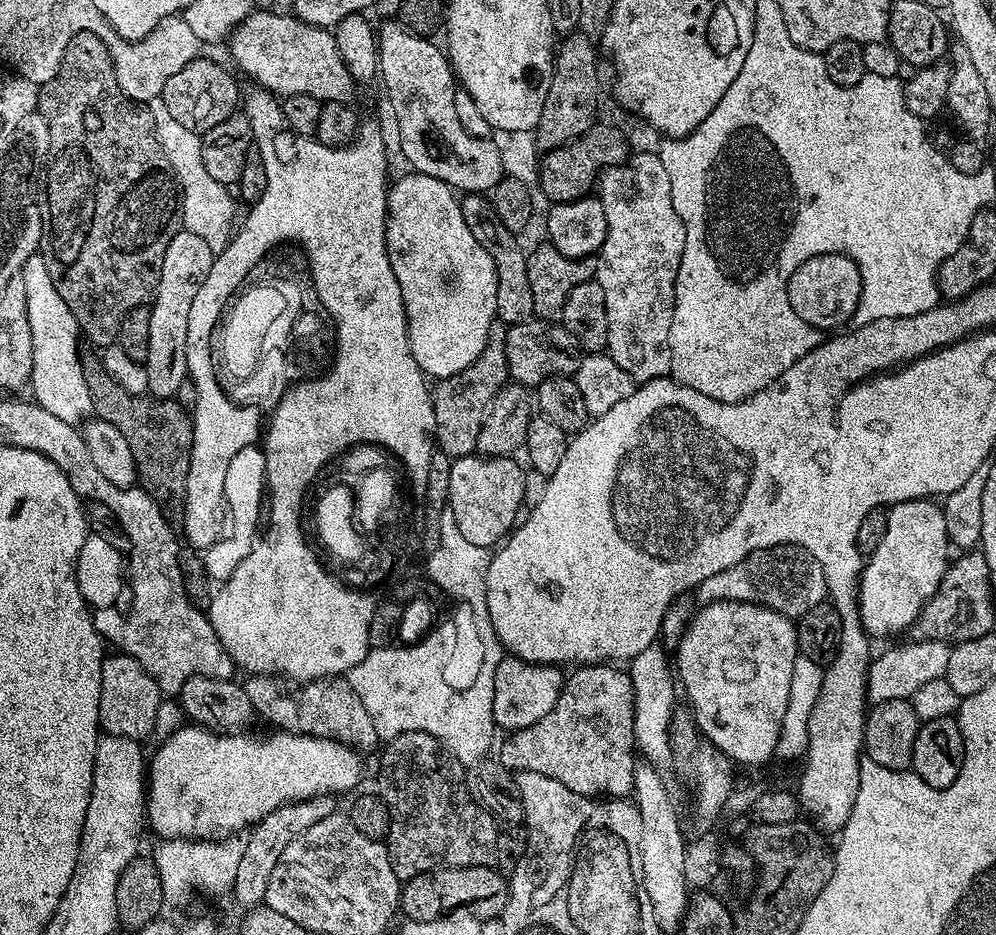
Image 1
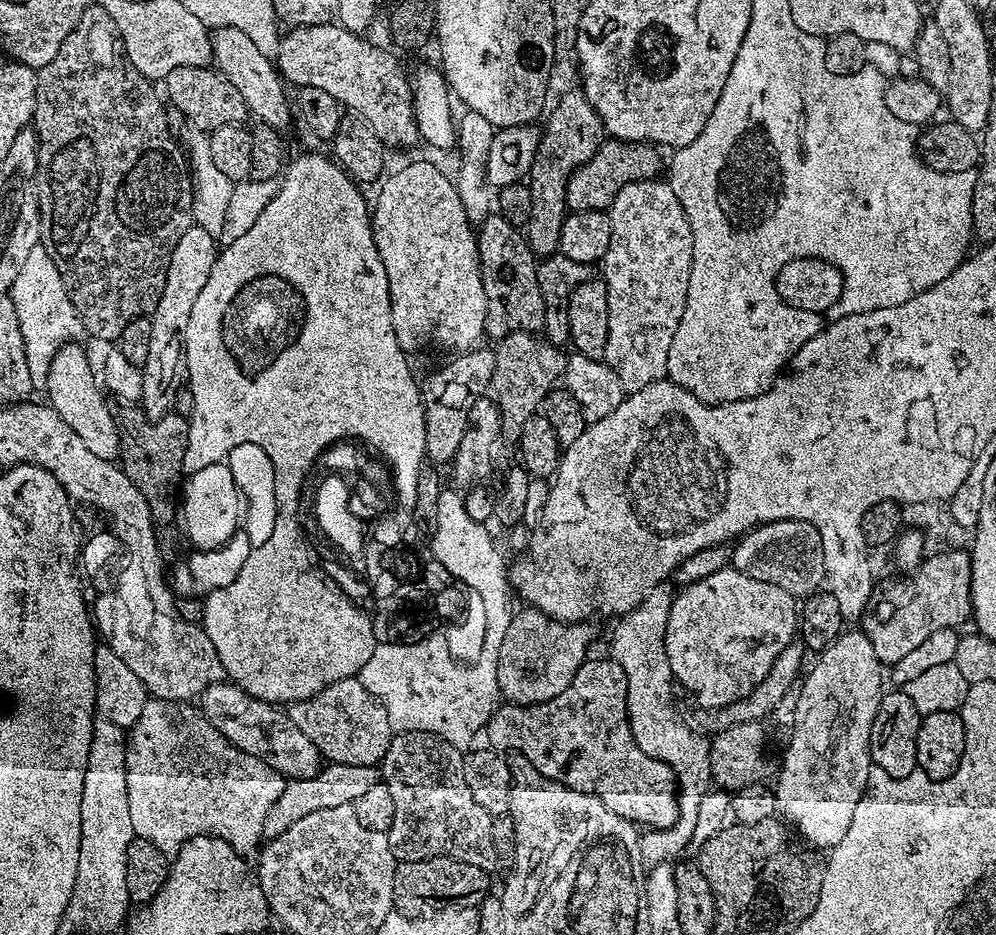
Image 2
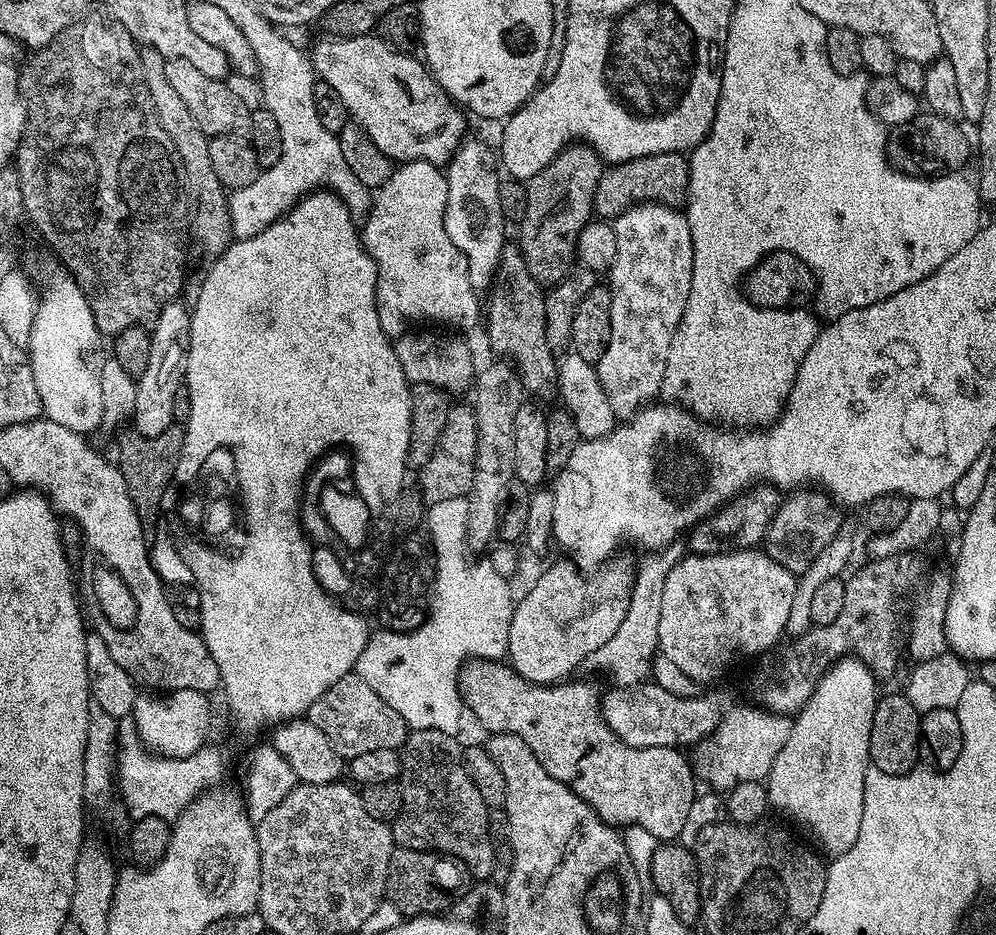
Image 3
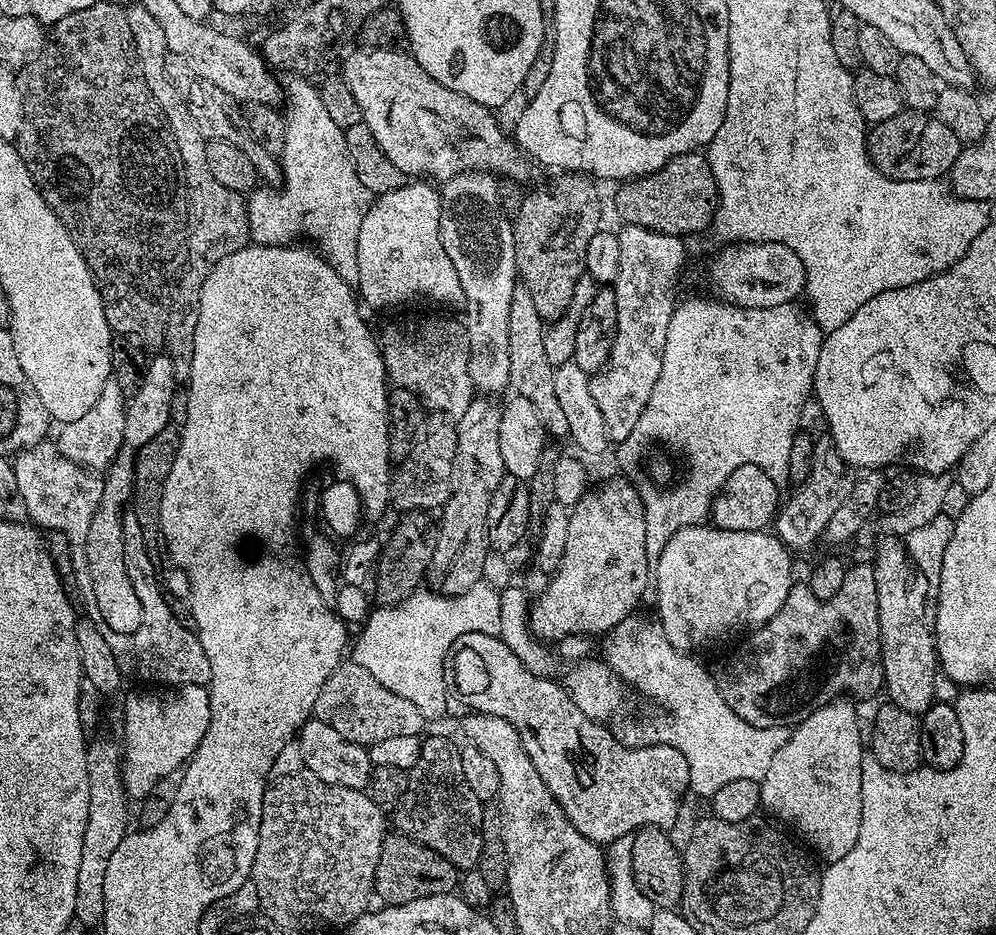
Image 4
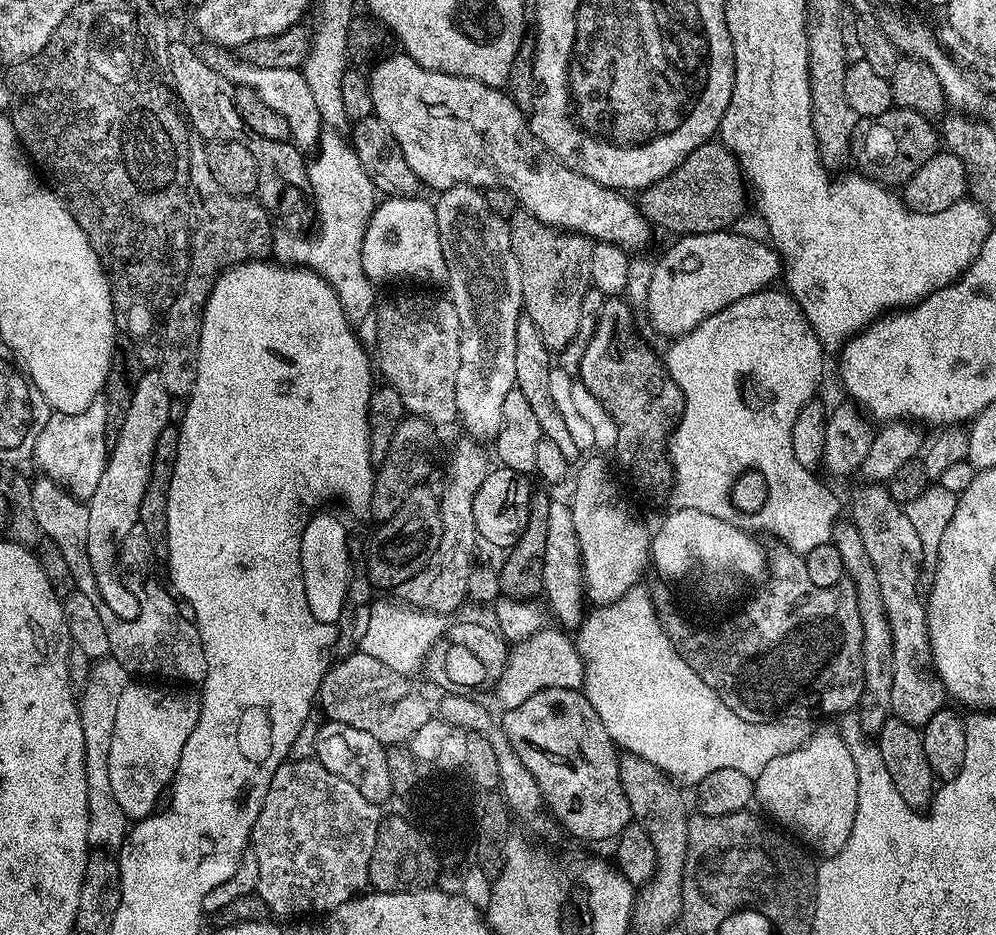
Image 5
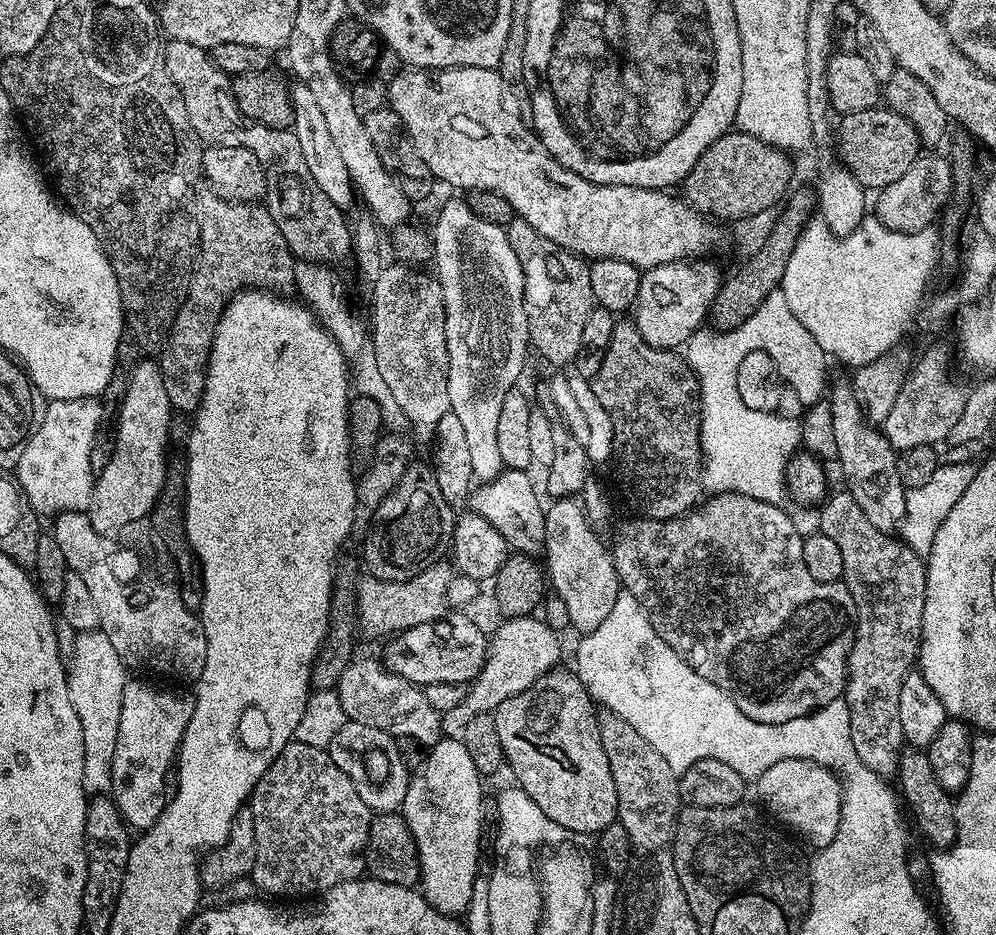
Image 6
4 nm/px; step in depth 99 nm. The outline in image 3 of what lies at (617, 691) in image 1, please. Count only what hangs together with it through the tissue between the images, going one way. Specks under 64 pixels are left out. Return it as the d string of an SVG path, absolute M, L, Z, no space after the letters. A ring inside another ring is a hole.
M516 672L514 673L514 686L512 690L506 688L500 694L494 692L463 692L462 699L464 707L469 713L476 715L476 720L485 728L485 733L495 734L497 732L509 732L518 738L522 738L522 742L526 742L526 746L530 746L530 750L534 750L534 758L538 758L538 762L542 762L542 770L546 770L546 774L550 774L554 778L558 778L558 782L562 782L567 788L578 798L582 798L593 808L598 814L598 818L602 818L605 824L615 826L617 829L623 830L630 826L642 826L648 830L658 842L676 842L679 841L682 834L682 826L685 825L686 817L689 815L690 806L693 805L698 788L696 788L696 776L692 773L692 768L688 765L688 760L683 756L685 754L679 747L673 748L652 748L652 749L635 749L634 746L628 746L614 734L614 730L610 728L601 716L601 709L598 705L601 703L601 693L596 693L596 688L592 684L587 684L584 680L569 679L567 682L559 684L532 684L529 680L524 680Z

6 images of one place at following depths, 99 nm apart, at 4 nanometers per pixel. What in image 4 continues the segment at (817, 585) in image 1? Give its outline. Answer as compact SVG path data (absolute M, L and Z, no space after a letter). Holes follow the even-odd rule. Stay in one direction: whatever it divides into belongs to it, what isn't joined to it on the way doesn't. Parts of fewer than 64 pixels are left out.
M824 434L812 448L812 465L808 468L808 477L800 484L800 489L792 497L779 505L774 519L774 532L789 549L808 548L816 539L823 537L830 518L841 509L842 502L849 497L854 483L849 465L840 456L832 437Z

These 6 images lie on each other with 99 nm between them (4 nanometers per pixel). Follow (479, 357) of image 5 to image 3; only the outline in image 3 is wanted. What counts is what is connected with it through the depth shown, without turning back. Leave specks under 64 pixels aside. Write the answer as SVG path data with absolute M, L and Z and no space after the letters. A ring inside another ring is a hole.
M465 139L460 149L452 155L446 165L448 189L446 190L446 210L444 225L446 234L450 234L450 242L458 246L458 250L466 258L470 270L470 282L477 290L492 287L492 279L496 276L496 267L506 243L504 227L506 221L502 214L502 205L498 203L498 190L502 179L501 173L495 172L498 156L484 140Z

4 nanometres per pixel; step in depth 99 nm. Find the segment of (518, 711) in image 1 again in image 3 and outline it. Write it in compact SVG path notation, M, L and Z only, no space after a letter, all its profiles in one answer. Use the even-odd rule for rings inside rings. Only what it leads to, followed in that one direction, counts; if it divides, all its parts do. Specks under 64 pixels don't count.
M564 558L552 564L532 584L532 589L524 597L515 601L510 618L510 634L508 635L507 663L522 679L532 684L559 684L567 681L570 673L582 664L592 651L598 650L608 639L612 638L622 623L622 618L630 605L632 584L636 581L633 565L628 565L621 558L595 569L585 575L581 569Z

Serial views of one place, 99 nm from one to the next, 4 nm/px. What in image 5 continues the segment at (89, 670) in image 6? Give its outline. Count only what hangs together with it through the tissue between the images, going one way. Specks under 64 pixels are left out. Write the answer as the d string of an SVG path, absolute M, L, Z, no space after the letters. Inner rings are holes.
M101 658L91 665L92 673L84 684L84 693L79 693L78 703L82 718L82 738L86 746L86 806L88 807L88 843L97 849L107 849L107 844L119 846L128 835L130 821L128 815L118 806L118 798L114 798L114 789L110 786L110 738L114 735L114 718L118 715L118 698L122 698L122 690L130 683L130 673L117 661Z

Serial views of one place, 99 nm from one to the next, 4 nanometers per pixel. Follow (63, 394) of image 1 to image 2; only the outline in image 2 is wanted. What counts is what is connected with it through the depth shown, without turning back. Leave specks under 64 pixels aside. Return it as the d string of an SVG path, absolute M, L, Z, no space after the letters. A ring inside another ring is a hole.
M43 243L36 244L30 250L29 257L18 272L9 289L9 295L14 302L18 324L22 331L23 346L26 350L26 366L30 370L32 387L44 390L48 387L50 362L53 356L65 344L81 339L85 335L84 324L74 310L61 275L54 265L53 259L46 253Z

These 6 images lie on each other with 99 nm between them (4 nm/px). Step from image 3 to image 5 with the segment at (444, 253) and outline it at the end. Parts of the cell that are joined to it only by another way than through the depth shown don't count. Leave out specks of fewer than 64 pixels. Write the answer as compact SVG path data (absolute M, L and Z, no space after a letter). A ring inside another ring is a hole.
M393 196L376 205L366 226L362 241L362 270L380 286L387 280L421 280L424 284L436 284L448 275L446 258L442 254L442 242L438 234L436 210L431 199L420 196Z

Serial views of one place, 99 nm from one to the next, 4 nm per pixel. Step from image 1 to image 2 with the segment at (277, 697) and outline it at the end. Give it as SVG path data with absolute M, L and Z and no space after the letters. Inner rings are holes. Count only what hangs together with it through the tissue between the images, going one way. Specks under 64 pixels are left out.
M359 678L339 680L310 698L293 700L287 705L286 711L290 722L294 722L294 726L298 726L298 730L302 730L302 734L306 734L310 742L314 742L321 757L331 763L349 763L350 766L379 765L394 735L390 718L386 718L386 710L381 706L380 701L374 698L374 694L370 694L370 690L362 686Z

